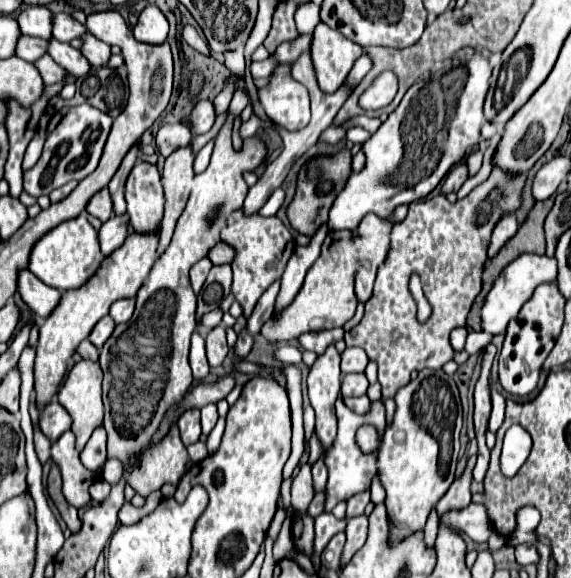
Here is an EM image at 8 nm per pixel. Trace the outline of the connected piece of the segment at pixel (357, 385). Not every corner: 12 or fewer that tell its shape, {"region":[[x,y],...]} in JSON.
{"region":[[364,373],[342,375],[342,397],[366,395]]}

